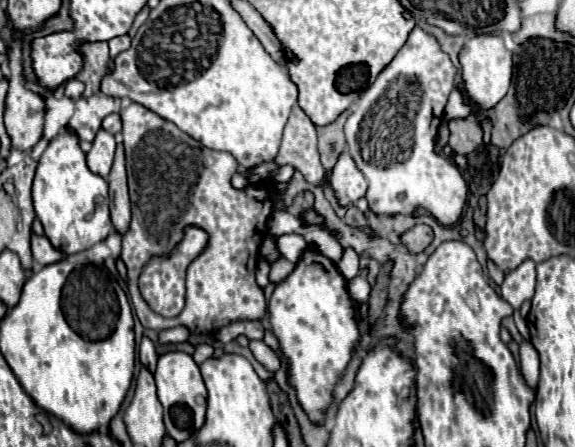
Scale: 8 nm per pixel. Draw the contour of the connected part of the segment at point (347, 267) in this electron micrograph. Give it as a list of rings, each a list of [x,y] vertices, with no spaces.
[[[345,249],[343,253],[343,259],[337,263],[341,275],[351,281],[357,273],[359,273],[359,255],[353,251],[353,249]]]

